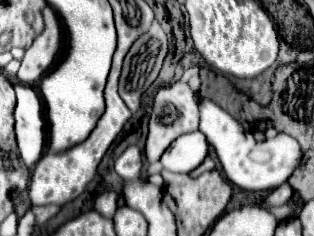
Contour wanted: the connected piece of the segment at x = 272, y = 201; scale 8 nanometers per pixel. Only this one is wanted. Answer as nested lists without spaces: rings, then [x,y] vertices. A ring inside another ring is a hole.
[[[286,182],[286,184],[274,188],[274,190],[262,200],[262,204],[268,206],[268,208],[270,208],[270,206],[282,206],[282,204],[288,202],[288,198],[292,198],[292,194],[294,194],[294,190],[292,190],[292,186]]]

